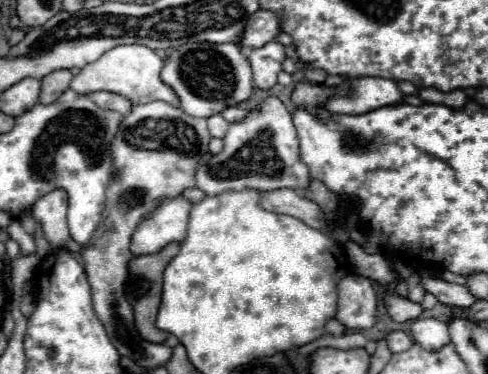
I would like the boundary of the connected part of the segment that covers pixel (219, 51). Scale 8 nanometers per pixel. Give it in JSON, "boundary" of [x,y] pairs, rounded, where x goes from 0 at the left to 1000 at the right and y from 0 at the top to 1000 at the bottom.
{"boundary":[[[482,115],[371,120],[371,131],[359,131],[338,163],[330,211],[355,233],[371,265],[371,291],[395,313],[432,313],[453,302],[473,281],[506,270],[518,243],[514,179]]]}

